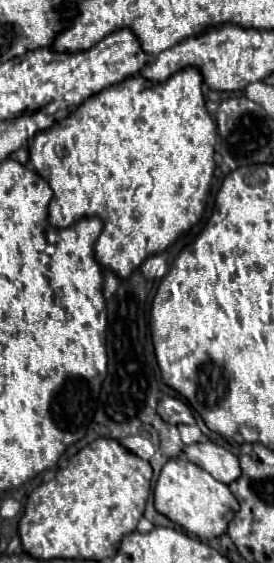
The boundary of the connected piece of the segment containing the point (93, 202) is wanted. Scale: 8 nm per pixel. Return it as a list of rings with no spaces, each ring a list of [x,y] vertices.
[[[186,66],[186,68],[178,70],[166,82],[150,82],[144,76],[136,74],[132,78],[126,78],[124,82],[118,82],[118,84],[102,90],[100,94],[94,94],[92,98],[84,100],[76,110],[72,110],[66,118],[58,120],[52,128],[38,132],[34,136],[34,142],[30,144],[30,162],[32,162],[32,166],[50,184],[52,192],[54,192],[54,198],[52,198],[50,208],[48,208],[50,224],[56,226],[56,228],[66,228],[66,226],[72,226],[76,220],[86,218],[86,216],[102,218],[104,220],[104,230],[102,230],[102,234],[98,236],[98,242],[96,242],[96,260],[104,268],[118,274],[120,278],[128,278],[148,256],[154,256],[154,254],[166,250],[182,232],[190,230],[202,218],[206,196],[208,196],[210,183],[214,176],[214,168],[216,168],[216,164],[214,164],[214,146],[216,146],[217,141],[216,124],[214,124],[210,112],[206,110],[202,82],[204,82],[202,74],[194,66]]]

